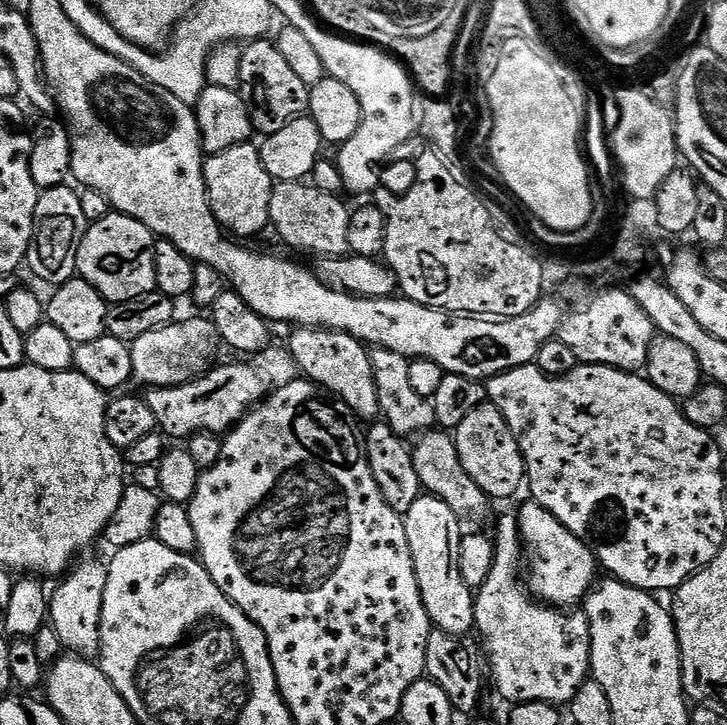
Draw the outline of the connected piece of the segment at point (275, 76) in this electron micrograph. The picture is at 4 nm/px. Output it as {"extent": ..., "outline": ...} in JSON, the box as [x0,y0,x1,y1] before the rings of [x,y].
{"extent":[238,39,310,137],"outline":[[[271,39],[253,40],[243,49],[238,91],[246,102],[252,127],[261,137],[278,134],[278,130],[294,122],[294,118],[308,115],[309,87],[310,85],[302,82],[302,78],[298,78],[294,69],[282,59],[282,50],[278,50],[278,46]]]}

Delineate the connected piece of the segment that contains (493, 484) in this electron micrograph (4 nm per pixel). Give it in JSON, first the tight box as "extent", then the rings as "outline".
{"extent":[454,403,526,501],"outline":[[[484,403],[474,414],[469,414],[454,429],[458,458],[462,458],[462,466],[466,466],[466,474],[478,482],[478,486],[493,501],[504,500],[515,494],[526,484],[524,459],[516,441],[516,435],[510,430],[506,418],[491,403]]]}

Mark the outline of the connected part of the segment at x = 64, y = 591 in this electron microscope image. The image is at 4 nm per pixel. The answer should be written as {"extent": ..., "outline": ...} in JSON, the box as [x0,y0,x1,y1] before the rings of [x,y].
{"extent":[48,560,108,658],"outline":[[[80,560],[73,563],[70,571],[59,581],[48,602],[50,626],[58,634],[62,646],[71,655],[96,658],[100,654],[100,623],[102,602],[108,581],[108,565],[100,560]]]}

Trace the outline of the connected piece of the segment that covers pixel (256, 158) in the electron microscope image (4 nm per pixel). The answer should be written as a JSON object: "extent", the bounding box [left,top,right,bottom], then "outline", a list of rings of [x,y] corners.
{"extent":[204,143,274,238],"outline":[[[255,143],[239,144],[230,150],[222,150],[217,156],[208,156],[204,162],[204,181],[214,218],[220,223],[225,233],[236,238],[256,236],[264,227],[266,229],[269,227],[270,198],[274,182],[270,178],[270,174],[266,174],[266,166],[262,166],[260,150]]]}

